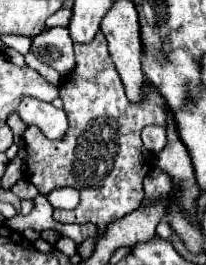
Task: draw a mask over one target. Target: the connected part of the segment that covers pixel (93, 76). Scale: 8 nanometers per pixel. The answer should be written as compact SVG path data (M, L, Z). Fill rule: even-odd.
M96 33L96 37L90 43L84 43L84 45L76 43L74 51L76 51L76 69L62 83L62 101L64 101L64 111L70 121L70 129L58 141L46 139L44 133L36 127L26 129L26 133L24 133L24 143L26 143L26 151L28 151L26 179L38 191L76 187L80 191L78 207L72 211L54 209L54 221L60 221L60 223L92 221L98 225L100 235L102 235L104 227L110 221L116 221L142 205L142 197L144 197L142 181L148 175L148 171L152 171L152 167L154 167L154 155L144 149L140 131L146 125L166 125L166 109L164 109L164 99L152 89L150 83L146 83L142 103L128 101L128 97L124 93L122 79L110 59L106 37L102 33Z

